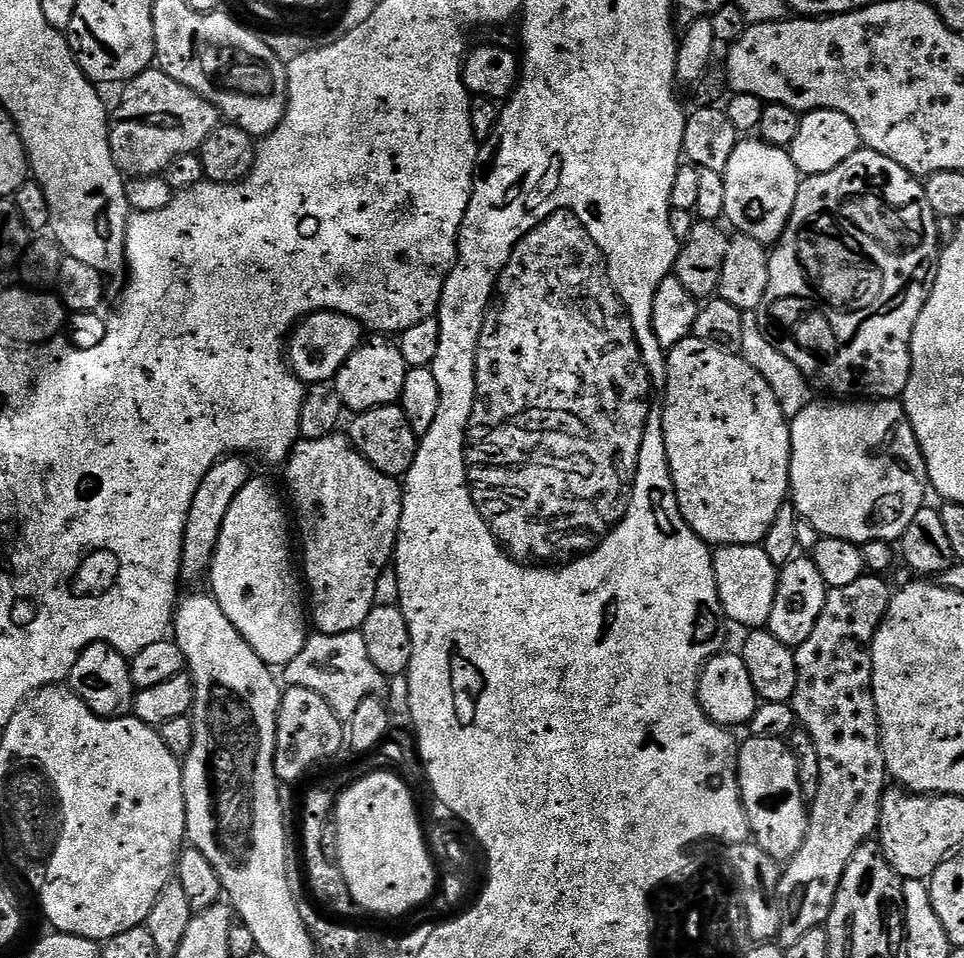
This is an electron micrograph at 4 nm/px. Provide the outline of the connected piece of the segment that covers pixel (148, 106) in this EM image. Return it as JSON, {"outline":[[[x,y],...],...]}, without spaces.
{"outline":[[[149,70],[137,76],[131,81],[128,90],[128,97],[117,106],[116,112],[114,108],[114,119],[111,121],[108,133],[112,157],[125,177],[159,177],[167,173],[168,167],[178,156],[199,153],[209,136],[221,127],[222,117],[213,104],[194,94],[186,86],[174,82],[174,78],[159,70]]]}

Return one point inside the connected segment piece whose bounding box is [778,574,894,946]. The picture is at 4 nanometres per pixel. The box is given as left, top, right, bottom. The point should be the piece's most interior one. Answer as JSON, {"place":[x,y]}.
{"place":[834,702]}

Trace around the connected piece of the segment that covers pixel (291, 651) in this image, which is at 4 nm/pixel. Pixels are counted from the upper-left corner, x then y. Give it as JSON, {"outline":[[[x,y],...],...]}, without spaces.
{"outline":[[[249,482],[234,498],[229,513],[222,522],[221,536],[217,540],[210,569],[212,578],[211,595],[216,597],[222,614],[234,622],[238,634],[246,638],[248,645],[269,666],[290,665],[301,654],[310,635],[310,616],[306,611],[306,588],[302,583],[298,564],[292,561],[294,536],[288,533],[290,516],[284,513],[284,504],[276,497],[272,488],[264,484]]]}

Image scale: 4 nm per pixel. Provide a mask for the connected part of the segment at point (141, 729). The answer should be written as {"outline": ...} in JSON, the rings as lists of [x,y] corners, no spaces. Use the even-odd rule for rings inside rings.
{"outline":[[[67,694],[68,696],[52,696],[43,705],[46,710],[46,718],[42,718],[41,728],[32,728],[31,734],[28,736],[28,756],[40,756],[40,760],[44,760],[44,764],[48,764],[49,770],[56,772],[56,784],[60,784],[60,792],[64,795],[64,809],[68,811],[68,832],[64,836],[64,844],[60,844],[60,852],[56,852],[56,860],[52,860],[52,876],[48,876],[48,888],[44,888],[43,894],[38,897],[38,903],[44,907],[44,916],[53,924],[57,933],[66,936],[81,936],[87,940],[95,940],[97,942],[107,942],[113,940],[118,934],[126,934],[126,930],[134,930],[141,927],[147,921],[150,910],[154,910],[154,902],[158,902],[158,898],[162,894],[162,890],[173,879],[176,871],[176,862],[180,858],[180,853],[186,844],[186,806],[184,805],[184,769],[181,761],[166,746],[166,742],[160,737],[159,731],[155,727],[144,724],[135,718],[121,718],[119,720],[105,720],[103,716],[95,716],[88,709],[86,702],[82,702],[79,696],[75,694]],[[60,760],[68,760],[68,768],[64,768],[64,764]]]}

